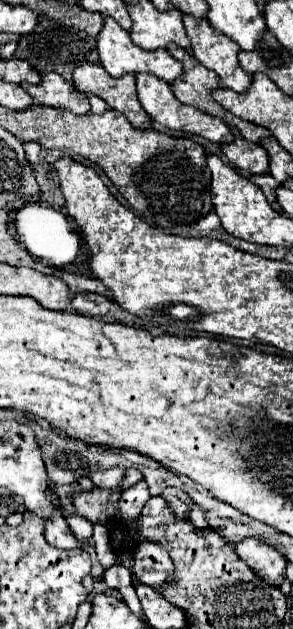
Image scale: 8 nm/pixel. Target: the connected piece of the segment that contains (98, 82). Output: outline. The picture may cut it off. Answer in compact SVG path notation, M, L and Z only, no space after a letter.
M82 64L74 70L74 86L86 96L100 96L112 110L122 112L134 128L152 128L150 116L142 112L142 106L136 98L136 82L132 74L124 78L112 78L102 66Z

